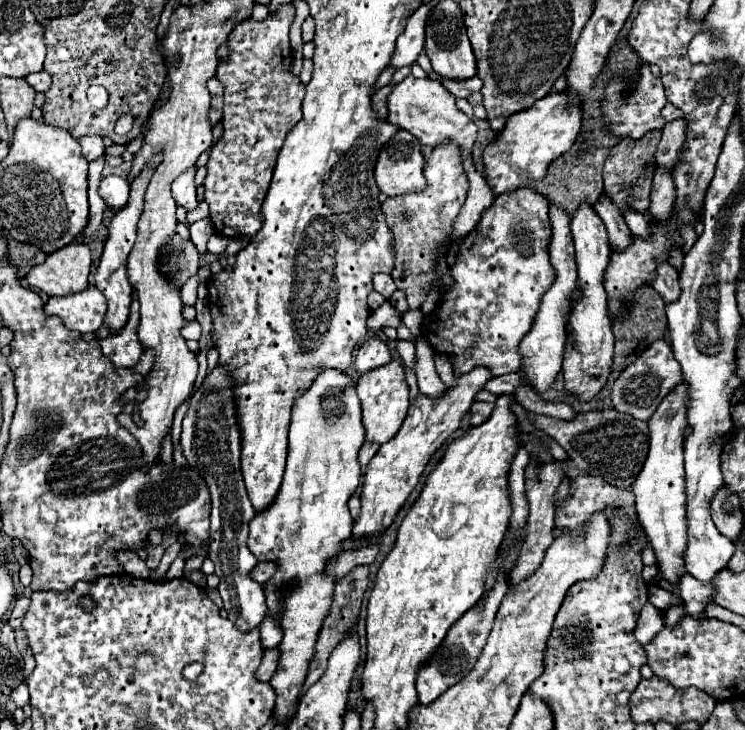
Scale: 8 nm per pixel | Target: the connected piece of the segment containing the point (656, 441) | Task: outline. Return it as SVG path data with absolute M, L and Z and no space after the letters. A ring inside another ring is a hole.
M680 381L670 395L662 399L654 415L648 419L650 427L650 449L646 463L632 485L636 497L638 521L644 527L650 545L658 559L660 575L676 583L684 573L684 549L686 549L686 493L684 493L684 429L688 425L688 401L690 387Z

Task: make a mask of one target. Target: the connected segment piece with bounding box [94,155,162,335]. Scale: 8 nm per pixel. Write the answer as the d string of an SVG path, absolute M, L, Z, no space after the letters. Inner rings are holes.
M156 155L148 167L142 171L142 175L138 175L132 183L132 191L130 191L130 199L128 199L128 205L114 215L112 223L110 223L110 229L108 229L108 237L106 239L106 245L104 245L104 253L102 253L102 259L100 259L100 265L96 269L96 275L94 275L94 285L102 291L102 295L106 297L106 303L108 303L108 309L106 309L106 319L104 323L108 325L108 331L110 335L114 335L116 331L120 331L124 325L126 325L126 319L128 319L128 309L130 309L130 301L132 301L132 287L128 283L128 277L126 277L126 257L136 241L136 223L138 223L138 217L142 213L142 207L144 207L144 191L146 191L146 185L150 181L150 175L152 175L152 169L162 161L160 155Z

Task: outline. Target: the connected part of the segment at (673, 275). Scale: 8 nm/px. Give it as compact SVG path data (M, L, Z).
M666 261L656 265L656 277L652 281L654 291L662 295L664 303L672 303L680 295L680 285L678 285L678 269L670 267Z

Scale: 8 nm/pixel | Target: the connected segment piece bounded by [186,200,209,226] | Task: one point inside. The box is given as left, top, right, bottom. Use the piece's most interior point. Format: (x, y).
(201, 211)

